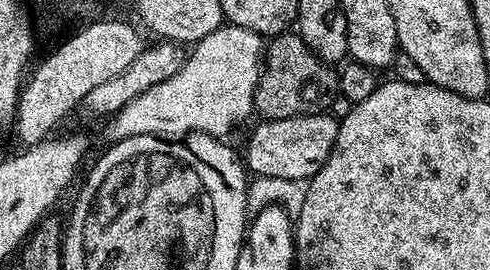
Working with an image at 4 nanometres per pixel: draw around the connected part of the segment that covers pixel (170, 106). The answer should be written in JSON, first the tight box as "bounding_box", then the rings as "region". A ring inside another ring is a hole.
{"bounding_box":[103,24,265,143],"region":[[[224,24],[219,26],[213,32],[209,32],[209,36],[205,36],[200,42],[194,43],[190,47],[189,53],[186,55],[183,67],[177,71],[173,76],[169,76],[169,80],[165,80],[161,84],[157,84],[153,88],[149,88],[149,92],[141,92],[141,96],[137,96],[133,100],[129,100],[129,104],[125,104],[125,108],[121,108],[117,113],[110,115],[106,119],[107,127],[104,128],[103,134],[107,137],[108,143],[120,142],[126,138],[132,138],[134,134],[154,134],[157,138],[165,138],[168,140],[174,139],[176,136],[183,136],[179,134],[188,134],[188,136],[194,134],[213,134],[216,136],[227,136],[227,133],[234,128],[238,122],[246,120],[250,114],[253,114],[255,110],[255,91],[259,89],[259,75],[261,73],[261,63],[264,61],[265,54],[265,42],[262,37],[253,32],[249,32],[245,28],[240,26],[233,26],[230,24]]]}

